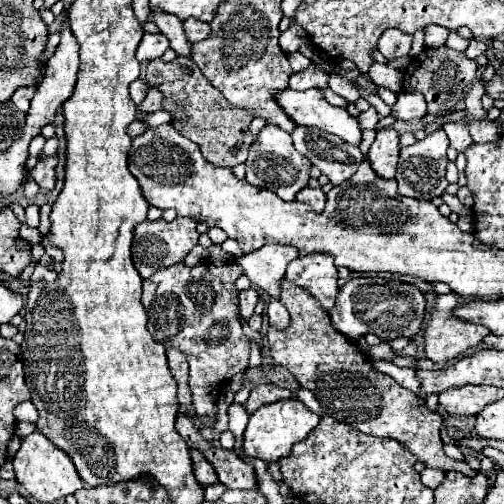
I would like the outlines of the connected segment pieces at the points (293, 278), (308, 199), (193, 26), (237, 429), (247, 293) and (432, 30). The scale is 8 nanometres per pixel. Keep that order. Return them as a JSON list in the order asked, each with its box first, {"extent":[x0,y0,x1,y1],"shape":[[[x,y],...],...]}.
[{"extent":[286,254,338,310],"shape":[[[308,254],[292,260],[286,280],[308,290],[324,310],[332,310],[338,294],[338,270],[328,254]]]},{"extent":[296,188,326,214],"shape":[[[302,188],[296,196],[298,202],[304,202],[308,204],[316,214],[322,214],[324,210],[324,204],[326,204],[326,194],[322,192],[322,188]]]},{"extent":[184,20,210,44],"shape":[[[184,20],[184,30],[186,30],[186,38],[192,44],[196,44],[200,40],[206,40],[210,36],[210,24],[198,22],[198,20]]]},{"extent":[228,404,248,454],"shape":[[[232,404],[228,408],[228,430],[236,436],[236,452],[242,454],[242,432],[246,430],[248,424],[248,414],[244,410],[244,406],[240,404]]]},{"extent":[240,288,258,320],"shape":[[[254,288],[242,290],[242,292],[240,292],[240,316],[248,320],[248,318],[254,314],[256,302],[258,302],[258,292],[256,292]]]},{"extent":[426,26,450,48],"shape":[[[428,26],[426,28],[426,46],[432,46],[432,48],[438,48],[438,46],[444,46],[446,40],[448,40],[448,34],[450,30],[442,28],[442,26]]]}]

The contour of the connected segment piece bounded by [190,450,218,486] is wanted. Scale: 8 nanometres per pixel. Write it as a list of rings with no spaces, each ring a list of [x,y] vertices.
[[[192,450],[192,462],[194,462],[194,472],[196,472],[196,478],[202,486],[210,486],[210,484],[216,484],[218,482],[218,476],[212,468],[212,464],[202,456],[202,452],[198,450]]]

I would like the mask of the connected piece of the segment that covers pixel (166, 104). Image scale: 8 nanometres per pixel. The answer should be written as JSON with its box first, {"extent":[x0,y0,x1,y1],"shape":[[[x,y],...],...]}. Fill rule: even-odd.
{"extent":[146,58,254,168],"shape":[[[160,58],[152,60],[146,68],[146,84],[156,86],[164,94],[162,110],[172,114],[172,126],[186,138],[194,140],[204,156],[214,166],[232,168],[248,156],[248,148],[254,140],[248,126],[252,122],[252,112],[246,108],[230,106],[230,102],[214,88],[192,58],[180,58],[172,62],[162,62]]]}

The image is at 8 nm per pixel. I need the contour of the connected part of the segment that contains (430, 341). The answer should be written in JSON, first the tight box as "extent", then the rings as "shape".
{"extent":[424,294,490,362],"shape":[[[446,294],[438,296],[430,320],[424,332],[424,354],[432,362],[446,362],[462,356],[468,348],[482,344],[484,336],[490,334],[488,328],[476,324],[464,324],[464,320],[454,320],[454,304],[460,296]]]}

